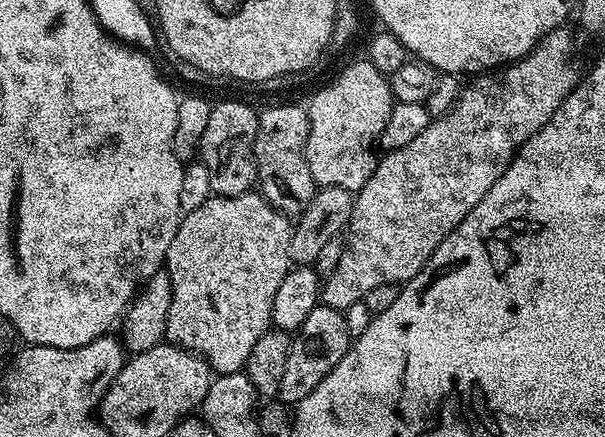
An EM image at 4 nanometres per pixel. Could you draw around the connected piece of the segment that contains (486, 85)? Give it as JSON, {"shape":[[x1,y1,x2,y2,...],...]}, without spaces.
{"shape":[[559,27,550,33,547,33,525,57,521,57,519,61,515,61,505,67,499,68,497,71,486,71,481,75,473,78,474,85,470,85,461,90,458,95,458,101,444,114,443,117,435,117,431,120,428,127,424,127,424,131,420,135,416,135,416,139,412,139,412,143,408,143,408,147,400,147,391,153,383,152,377,158,372,175,368,179,368,183,364,183,364,187,358,192,354,199,354,210,350,216,350,224,348,226,348,234,344,241,344,248,340,255,340,263,336,263,336,271,332,271,332,275,322,281,322,291,320,294,321,304,332,307,333,309,341,309,346,311,351,305,361,302,367,295,368,291,372,291,372,287,380,287,381,285,397,285,410,281,414,276,423,269,428,263,428,259,436,251,436,247,440,247,440,243,448,236,448,234,464,220,465,217,476,207,476,203,480,203,480,199,484,199,484,195,488,195,488,191,492,191,492,183,496,183,498,174,506,168,511,157,515,156,518,148,525,141,532,139,532,135,536,135,536,131,540,131,540,127,544,127,544,123,548,123,548,119,559,109,564,103,566,96,574,90,575,85,580,80,580,73,570,66,570,33,569,28]]}

